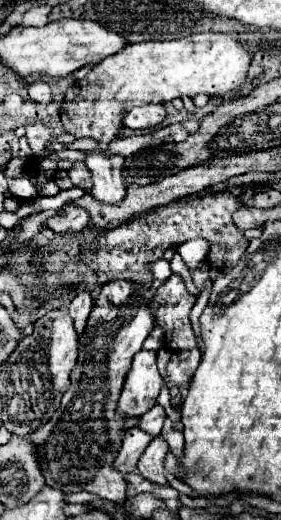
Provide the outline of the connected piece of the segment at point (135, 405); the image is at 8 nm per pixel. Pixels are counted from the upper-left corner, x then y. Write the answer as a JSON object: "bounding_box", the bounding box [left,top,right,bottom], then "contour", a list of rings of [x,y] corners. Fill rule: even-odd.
{"bounding_box":[116,351,162,417],"contour":[[[138,351],[134,355],[132,369],[124,381],[116,413],[122,417],[140,417],[156,405],[162,387],[162,377],[156,367],[154,351]]]}

